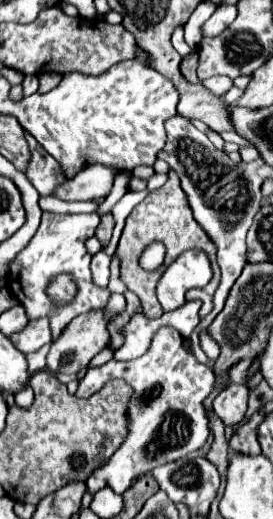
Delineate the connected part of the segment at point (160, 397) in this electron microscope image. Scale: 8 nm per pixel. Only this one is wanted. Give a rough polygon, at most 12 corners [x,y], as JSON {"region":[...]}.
{"region":[[162,327],[138,359],[88,369],[76,395],[126,381],[126,437],[92,477],[124,493],[210,435],[214,373]]}

